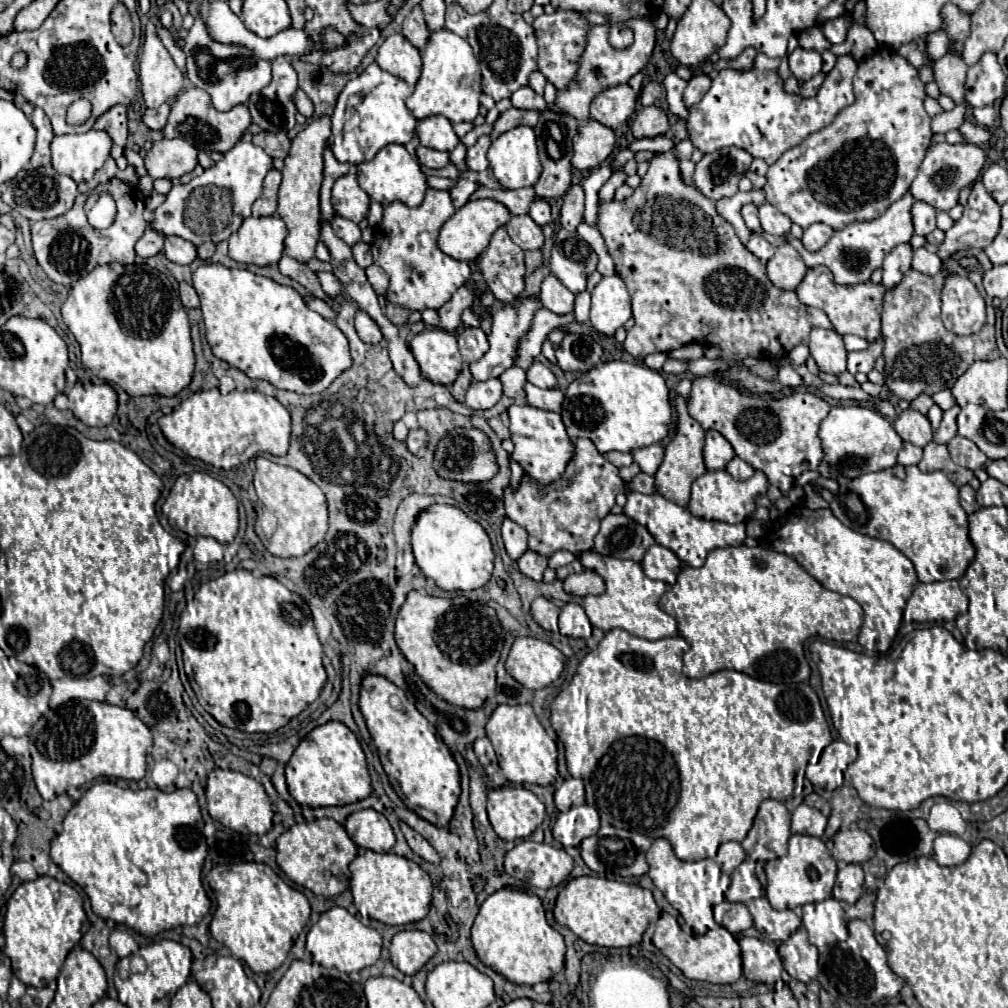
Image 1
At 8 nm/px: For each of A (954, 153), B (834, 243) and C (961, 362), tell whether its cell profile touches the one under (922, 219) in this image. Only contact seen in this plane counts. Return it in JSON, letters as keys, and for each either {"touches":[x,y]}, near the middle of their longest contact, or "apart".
{"A":{"touches":[927,203]},"B":{"touches":[911,217]},"C":"apart"}

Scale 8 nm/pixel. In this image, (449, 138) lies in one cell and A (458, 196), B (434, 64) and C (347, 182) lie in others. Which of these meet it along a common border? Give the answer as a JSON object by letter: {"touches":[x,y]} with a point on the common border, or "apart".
{"A":"apart","B":{"touches":[439,115]},"C":"apart"}

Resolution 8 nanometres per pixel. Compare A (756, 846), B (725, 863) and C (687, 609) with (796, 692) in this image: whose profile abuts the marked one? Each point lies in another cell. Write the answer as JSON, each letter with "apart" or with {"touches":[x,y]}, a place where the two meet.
{"A":{"touches":[757,812]},"B":{"touches":[728,841]},"C":{"touches":[729,669]}}

